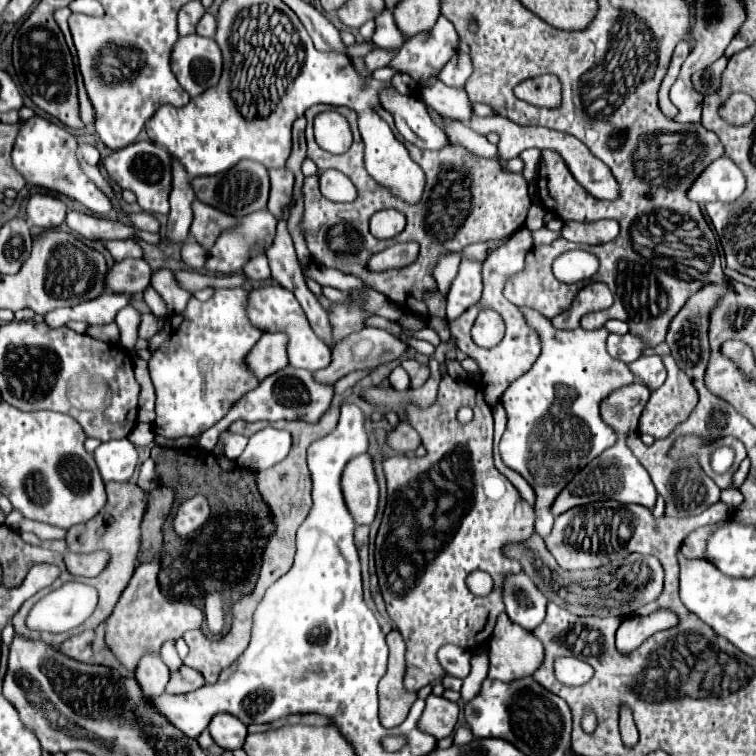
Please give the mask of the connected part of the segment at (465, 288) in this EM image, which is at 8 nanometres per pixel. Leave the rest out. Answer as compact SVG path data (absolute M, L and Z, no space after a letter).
M463 259L449 291L449 317L455 319L465 309L475 305L481 299L481 291L483 291L481 263Z

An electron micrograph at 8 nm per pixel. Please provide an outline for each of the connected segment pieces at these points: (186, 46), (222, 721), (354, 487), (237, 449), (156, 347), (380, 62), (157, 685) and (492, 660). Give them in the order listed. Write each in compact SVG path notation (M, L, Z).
M185 35L179 37L171 49L171 69L191 97L213 87L219 81L221 67L223 59L215 39Z
M219 713L211 719L209 723L209 733L213 737L213 741L227 751L235 751L239 747L243 747L245 737L247 737L247 727L229 713Z
M367 453L357 455L343 469L343 499L347 503L347 511L355 519L355 525L371 525L377 513L379 487L375 481L375 471L371 457Z
M225 431L225 433L221 433L221 441L225 445L225 457L235 461L243 453L249 439L243 437L243 435L231 435L229 431Z
M241 287L217 289L205 303L191 297L187 309L167 317L163 329L149 339L149 373L157 393L157 435L167 439L199 437L223 419L237 399L259 385L243 361L263 333L249 323L245 303L247 291Z
M375 49L375 51L371 51L369 55L363 57L363 63L365 63L367 71L373 71L373 69L377 69L377 67L387 67L387 63L389 63L391 59L393 59L393 53L383 51L383 49Z
M145 655L137 665L135 679L139 687L143 687L143 693L147 697L157 697L165 691L165 685L169 683L169 669L159 655Z
M501 613L497 619L497 625L493 629L493 635L489 639L489 670L487 677L499 679L499 681L515 681L523 679L527 675L533 675L535 669L539 669L543 663L543 643L535 639L535 635L515 623Z

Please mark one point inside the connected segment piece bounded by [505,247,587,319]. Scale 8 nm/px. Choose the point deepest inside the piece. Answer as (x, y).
(535, 287)

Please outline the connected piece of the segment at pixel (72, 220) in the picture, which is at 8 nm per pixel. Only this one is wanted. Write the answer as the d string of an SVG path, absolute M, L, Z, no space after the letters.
M69 211L65 223L75 233L91 239L91 241L111 241L111 239L135 239L137 231L121 221L111 221L105 217L87 215L81 211Z

